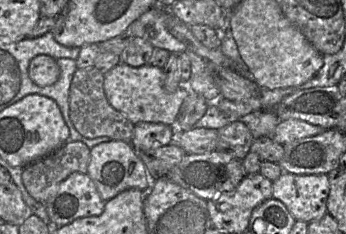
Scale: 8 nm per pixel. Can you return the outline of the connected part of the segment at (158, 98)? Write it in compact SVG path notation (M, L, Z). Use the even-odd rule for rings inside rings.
M120 62L105 74L104 91L108 102L133 124L149 122L175 126L180 107L190 93L188 83L183 83L172 93L165 89L164 84L163 68L151 64L132 67Z

